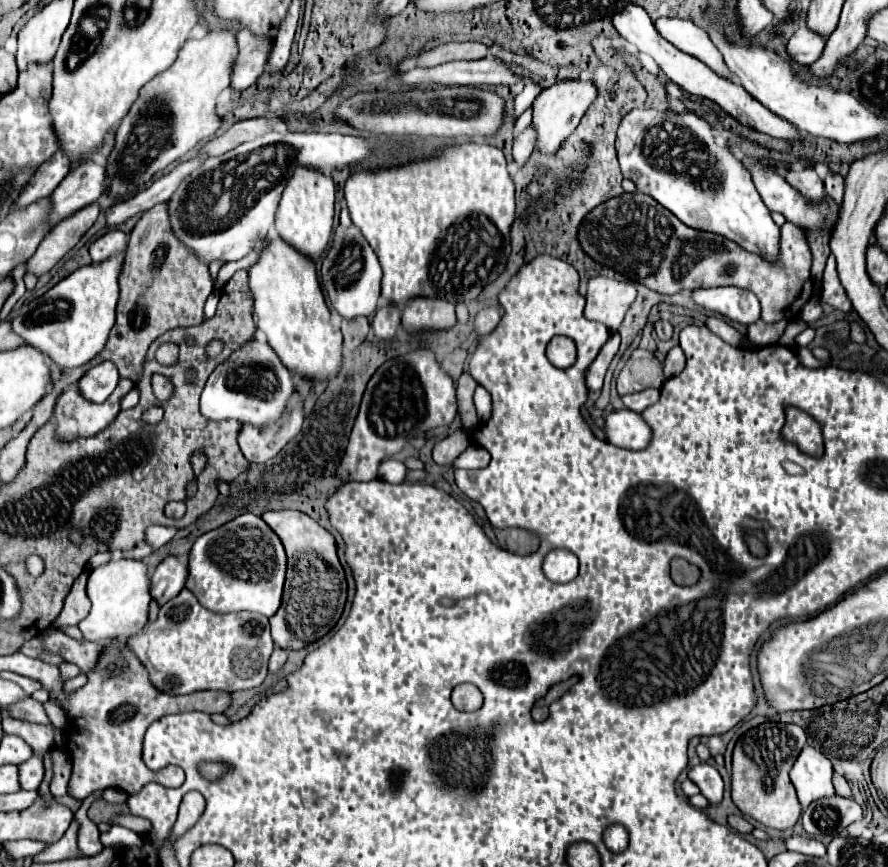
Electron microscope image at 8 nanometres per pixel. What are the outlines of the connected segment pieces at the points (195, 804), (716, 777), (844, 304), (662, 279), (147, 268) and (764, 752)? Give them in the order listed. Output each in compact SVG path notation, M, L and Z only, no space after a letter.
M188 792L180 804L180 814L174 826L174 834L184 834L188 826L194 824L194 820L202 814L204 810L204 798L198 792Z
M702 762L702 764L694 766L692 770L688 770L688 778L700 788L700 792L708 798L710 804L718 804L722 800L724 782L714 766Z
M830 254L826 268L824 268L824 280L822 280L822 300L836 310L852 310L852 302L846 296L838 272L836 272L836 258Z
M624 192L590 210L580 224L578 242L584 254L594 262L622 272L626 278L632 278L658 294L670 296L680 290L716 286L750 290L762 304L764 322L782 320L784 310L800 296L804 284L812 282L812 252L806 232L792 222L780 227L780 258L776 266L770 266L756 254L742 250L726 238L688 228L670 210L640 192Z
M162 202L144 212L130 234L120 278L116 324L110 330L106 346L96 358L92 358L90 366L110 360L116 366L124 366L124 372L140 372L146 350L158 336L178 326L196 326L204 320L204 302L212 290L214 284L208 266L194 262L194 254L170 234L166 204Z
M764 722L740 736L732 758L732 800L742 814L776 830L786 830L796 824L802 808L788 772L804 744L806 732L796 724Z

